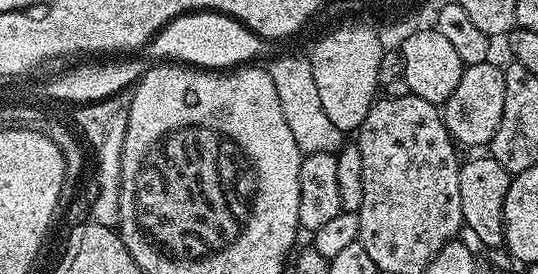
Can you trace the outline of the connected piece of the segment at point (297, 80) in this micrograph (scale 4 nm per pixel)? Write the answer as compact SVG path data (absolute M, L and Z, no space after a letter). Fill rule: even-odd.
M284 54L281 58L276 58L272 63L266 66L270 80L274 80L274 89L278 91L278 100L282 103L282 116L286 116L286 125L294 135L294 140L298 148L304 154L313 154L314 152L337 151L342 145L342 132L330 124L326 117L326 112L322 109L322 100L318 97L318 87L314 84L314 72L312 71L311 61L307 57L299 58L296 54Z

